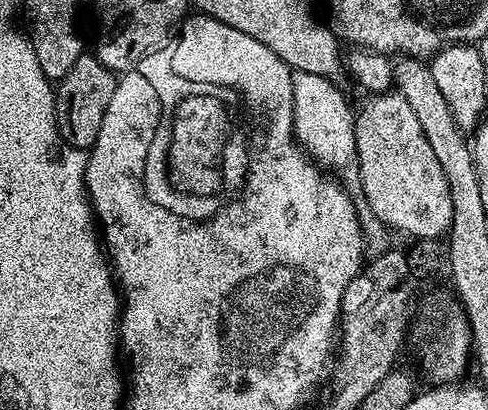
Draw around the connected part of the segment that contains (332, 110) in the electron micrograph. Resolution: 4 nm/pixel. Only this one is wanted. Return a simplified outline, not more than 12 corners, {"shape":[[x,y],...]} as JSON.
{"shape":[[295,73],[294,137],[357,183],[355,111],[324,76]]}

